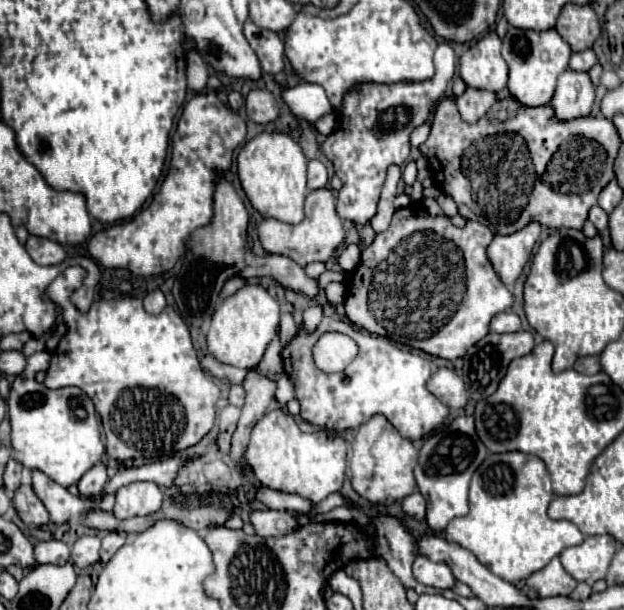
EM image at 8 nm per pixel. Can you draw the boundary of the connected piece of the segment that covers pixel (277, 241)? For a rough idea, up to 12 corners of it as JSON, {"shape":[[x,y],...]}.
{"shape":[[310,192],[296,226],[262,220],[268,254],[326,262],[344,240],[334,192]]}

